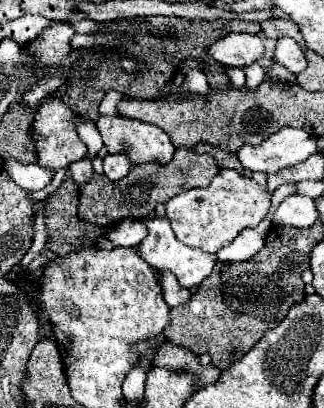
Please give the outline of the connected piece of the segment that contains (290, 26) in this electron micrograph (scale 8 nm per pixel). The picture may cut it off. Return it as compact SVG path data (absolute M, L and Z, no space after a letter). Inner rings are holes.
M272 18L272 20L266 20L262 22L262 32L268 36L268 38L280 38L280 36L290 36L298 42L300 48L306 48L304 44L304 38L298 30L298 26L290 20L290 18Z

